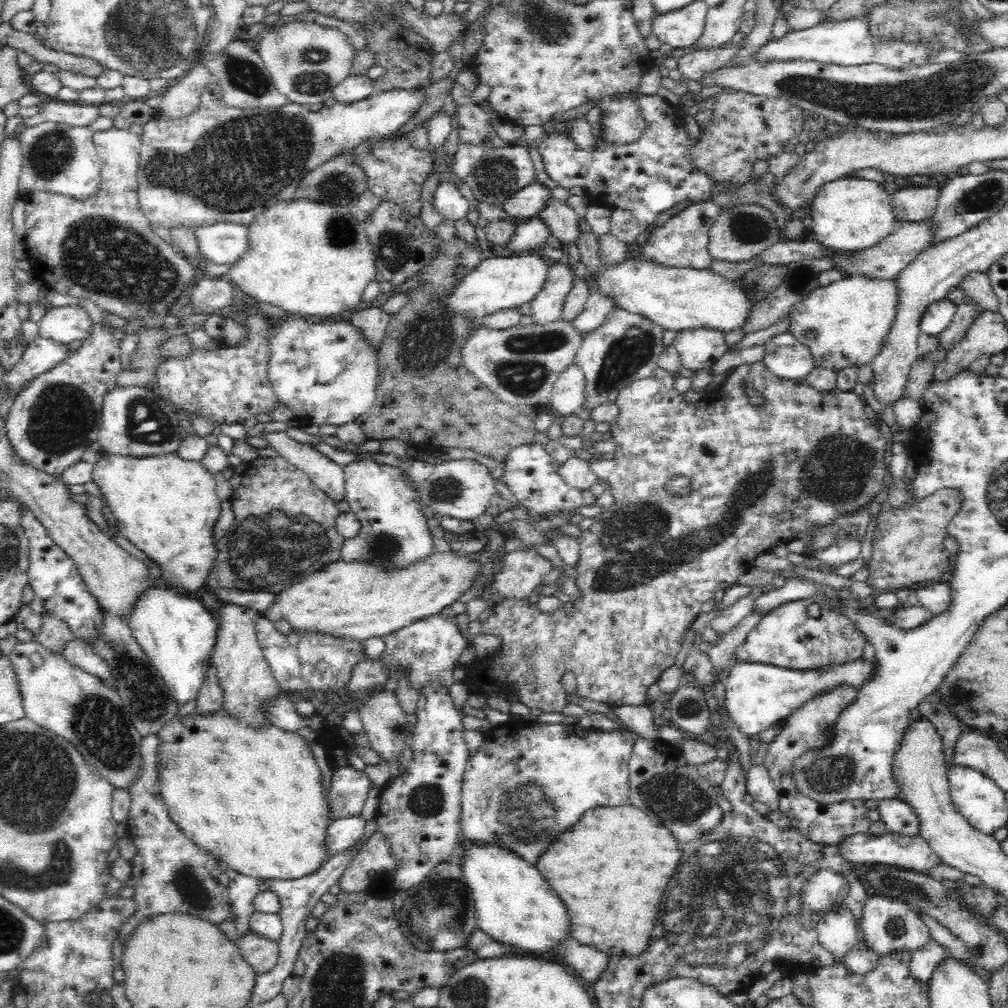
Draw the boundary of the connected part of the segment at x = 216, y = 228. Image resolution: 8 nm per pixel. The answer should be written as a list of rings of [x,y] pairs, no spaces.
[[[217,222],[193,231],[201,253],[214,264],[226,264],[230,268],[249,247],[246,225]]]

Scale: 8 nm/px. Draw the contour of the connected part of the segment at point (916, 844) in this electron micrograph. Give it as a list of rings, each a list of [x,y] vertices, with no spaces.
[[[889,831],[882,835],[866,832],[846,838],[839,845],[841,853],[854,865],[888,864],[907,871],[929,874],[935,866],[942,863],[941,858],[931,849],[929,842],[921,836],[905,836]]]

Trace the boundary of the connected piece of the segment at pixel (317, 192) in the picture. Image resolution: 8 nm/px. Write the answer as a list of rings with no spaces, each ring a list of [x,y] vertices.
[[[346,153],[305,173],[290,200],[308,199],[315,204],[349,207],[366,189],[364,171]]]

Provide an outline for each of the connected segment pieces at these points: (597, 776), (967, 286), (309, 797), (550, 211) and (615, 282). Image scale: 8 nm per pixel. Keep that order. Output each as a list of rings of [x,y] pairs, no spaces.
[[[535,718],[528,722],[511,722],[510,720],[500,727],[492,727],[484,733],[483,744],[475,753],[471,753],[463,771],[463,781],[461,786],[461,832],[464,838],[472,845],[484,846],[496,844],[504,849],[508,849],[524,859],[526,863],[535,866],[542,852],[548,850],[548,846],[558,838],[558,834],[566,832],[570,826],[574,826],[586,811],[591,811],[596,807],[622,806],[628,805],[631,788],[629,783],[629,760],[633,751],[633,744],[638,737],[634,733],[623,728],[618,730],[604,731],[592,729],[583,723],[572,723],[567,725],[549,724],[538,721]]]
[[[973,272],[960,283],[959,290],[970,296],[982,311],[999,312],[999,302],[993,291],[989,276],[983,272]]]
[[[224,711],[218,712],[207,717],[196,715],[192,712],[186,716],[176,716],[162,730],[157,732],[159,736],[159,759],[160,763],[160,790],[168,816],[182,829],[184,834],[192,839],[192,842],[205,848],[220,863],[220,867],[231,868],[238,874],[253,876],[262,882],[274,879],[278,880],[298,880],[303,876],[316,873],[321,866],[328,862],[330,858],[327,849],[328,826],[334,822],[331,819],[330,800],[324,798],[324,788],[322,788],[322,772],[312,755],[307,740],[298,733],[286,732],[276,727],[264,727],[254,729],[252,727],[242,727]]]
[[[548,199],[547,203],[546,208],[538,216],[542,217],[542,221],[550,226],[552,241],[562,245],[575,244],[579,234],[584,231],[580,228],[580,218],[578,218],[576,212],[559,199]]]
[[[630,259],[622,264],[602,268],[597,276],[597,290],[611,296],[617,306],[649,318],[652,322],[658,323],[664,330],[694,330],[695,328],[707,328],[720,331],[722,334],[732,330],[742,330],[748,322],[751,308],[756,304],[748,296],[747,288],[739,283],[739,279],[728,280],[712,269],[698,268],[676,268],[664,267],[652,261]]]

